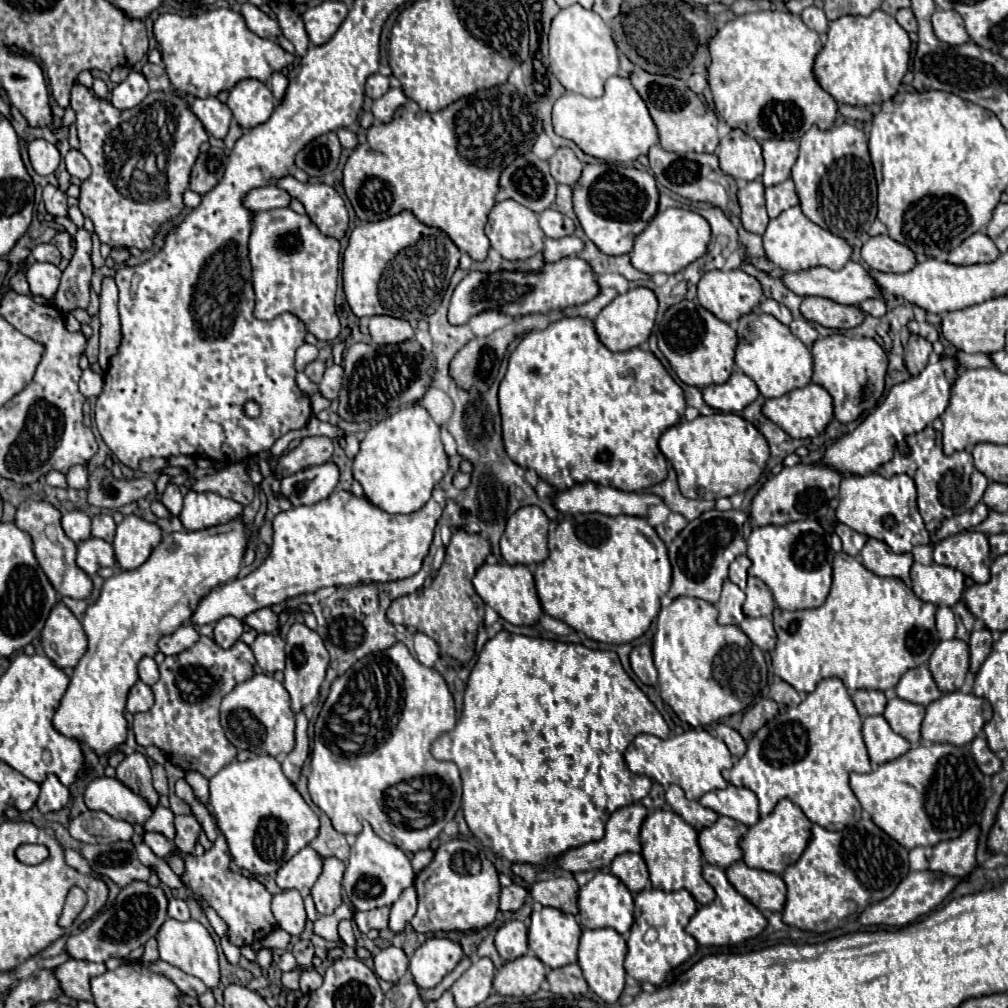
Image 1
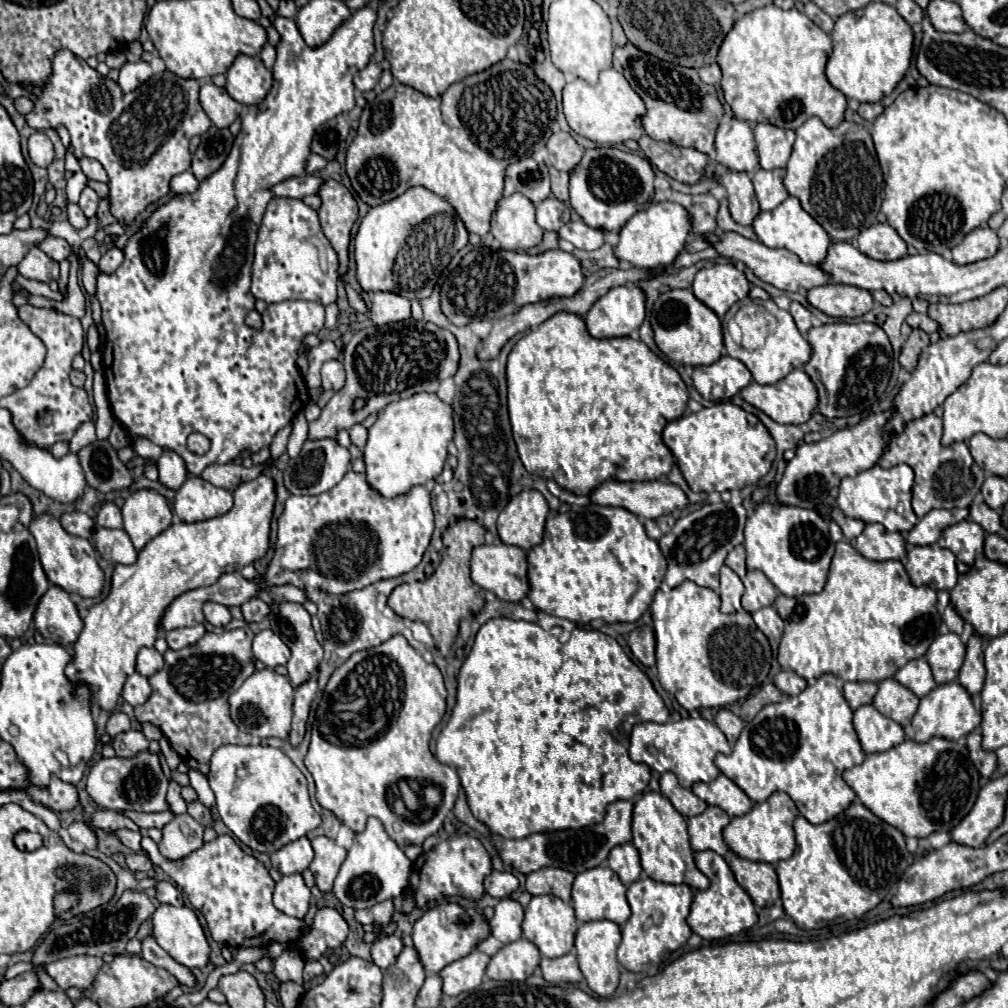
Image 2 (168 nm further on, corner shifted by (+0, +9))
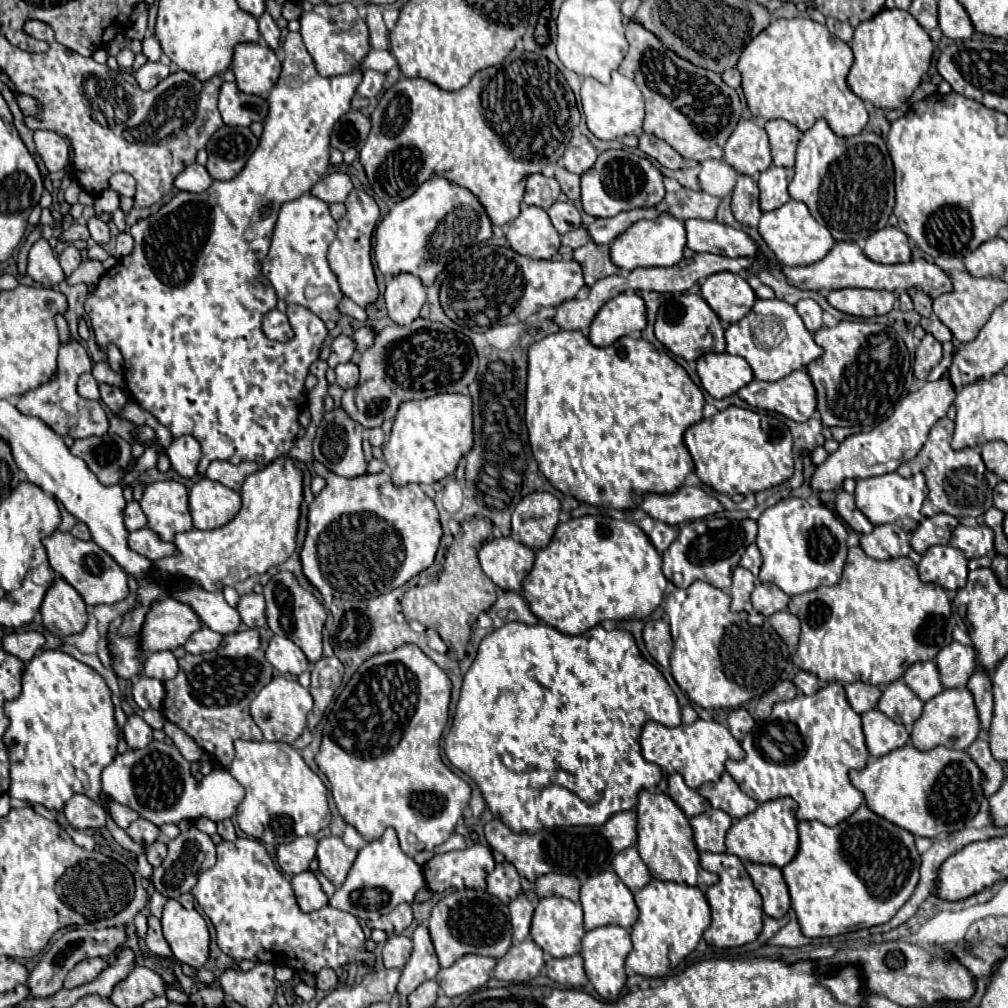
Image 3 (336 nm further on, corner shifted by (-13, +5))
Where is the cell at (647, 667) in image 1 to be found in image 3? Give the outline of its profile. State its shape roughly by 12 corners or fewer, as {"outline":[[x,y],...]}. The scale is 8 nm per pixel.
{"outline":[[663,619],[647,621],[643,629],[649,655],[669,667],[673,639]]}

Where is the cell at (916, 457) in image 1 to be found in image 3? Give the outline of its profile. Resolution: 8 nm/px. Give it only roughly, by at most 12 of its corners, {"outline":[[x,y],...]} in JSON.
{"outline":[[955,423],[931,427],[897,470],[925,475],[921,513],[979,517],[993,505],[981,455],[949,445]]}

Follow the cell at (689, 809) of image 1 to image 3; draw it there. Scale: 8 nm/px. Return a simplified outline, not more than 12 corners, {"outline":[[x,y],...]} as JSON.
{"outline":[[679,773],[669,777],[669,795],[687,817],[707,811],[707,801]]}

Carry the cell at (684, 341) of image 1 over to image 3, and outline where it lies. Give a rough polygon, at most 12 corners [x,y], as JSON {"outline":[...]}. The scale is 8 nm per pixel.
{"outline":[[701,295],[663,301],[655,337],[697,361],[725,351],[725,329]]}

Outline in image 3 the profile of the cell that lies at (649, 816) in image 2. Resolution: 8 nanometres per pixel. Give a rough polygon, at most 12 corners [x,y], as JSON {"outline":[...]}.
{"outline":[[639,793],[637,849],[659,881],[712,885],[665,793]]}

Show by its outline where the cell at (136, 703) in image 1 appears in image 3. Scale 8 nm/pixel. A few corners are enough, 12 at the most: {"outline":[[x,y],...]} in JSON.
{"outline":[[141,675],[133,683],[133,699],[141,709],[161,709],[165,687]]}

